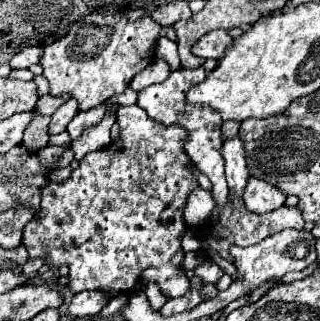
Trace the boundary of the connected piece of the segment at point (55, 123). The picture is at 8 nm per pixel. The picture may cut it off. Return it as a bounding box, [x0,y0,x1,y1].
[48,98,78,134]

